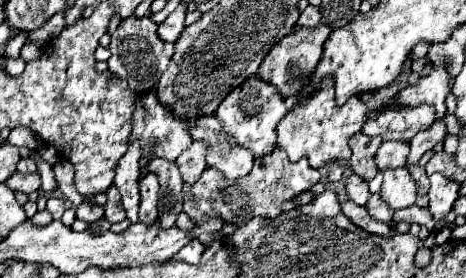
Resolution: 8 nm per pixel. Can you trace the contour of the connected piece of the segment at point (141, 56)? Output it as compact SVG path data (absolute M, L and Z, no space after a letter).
M126 17L120 21L118 29L112 33L112 43L108 47L112 51L112 57L108 59L108 67L116 77L126 79L130 89L136 93L148 93L156 89L158 77L166 71L174 55L174 45L162 41L156 29L158 25L150 17L142 17L142 19Z

